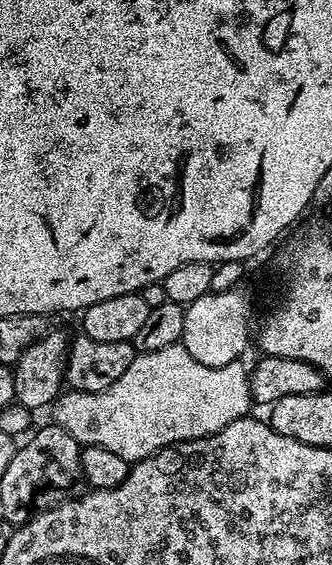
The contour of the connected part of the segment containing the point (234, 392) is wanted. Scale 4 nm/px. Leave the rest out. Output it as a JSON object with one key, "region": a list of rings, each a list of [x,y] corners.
{"region":[[[181,343],[170,345],[169,347],[161,347],[161,351],[149,351],[148,353],[138,354],[133,359],[133,363],[129,363],[129,368],[126,369],[125,375],[121,375],[121,379],[117,379],[117,383],[113,383],[113,387],[109,387],[105,391],[100,393],[64,392],[54,402],[53,410],[55,409],[55,417],[53,417],[53,421],[54,424],[60,425],[65,431],[69,431],[69,435],[73,435],[73,439],[77,439],[80,446],[105,447],[105,451],[114,451],[117,455],[121,455],[121,459],[134,463],[145,459],[149,455],[153,455],[157,451],[161,451],[165,447],[175,445],[178,441],[192,441],[198,437],[208,437],[217,431],[221,431],[221,427],[227,427],[229,423],[248,416],[253,409],[251,390],[249,388],[249,373],[246,368],[243,370],[241,366],[242,364],[236,363],[226,365],[220,369],[205,367],[201,363],[197,363],[197,359],[193,359],[193,355],[189,355],[189,351]]]}

